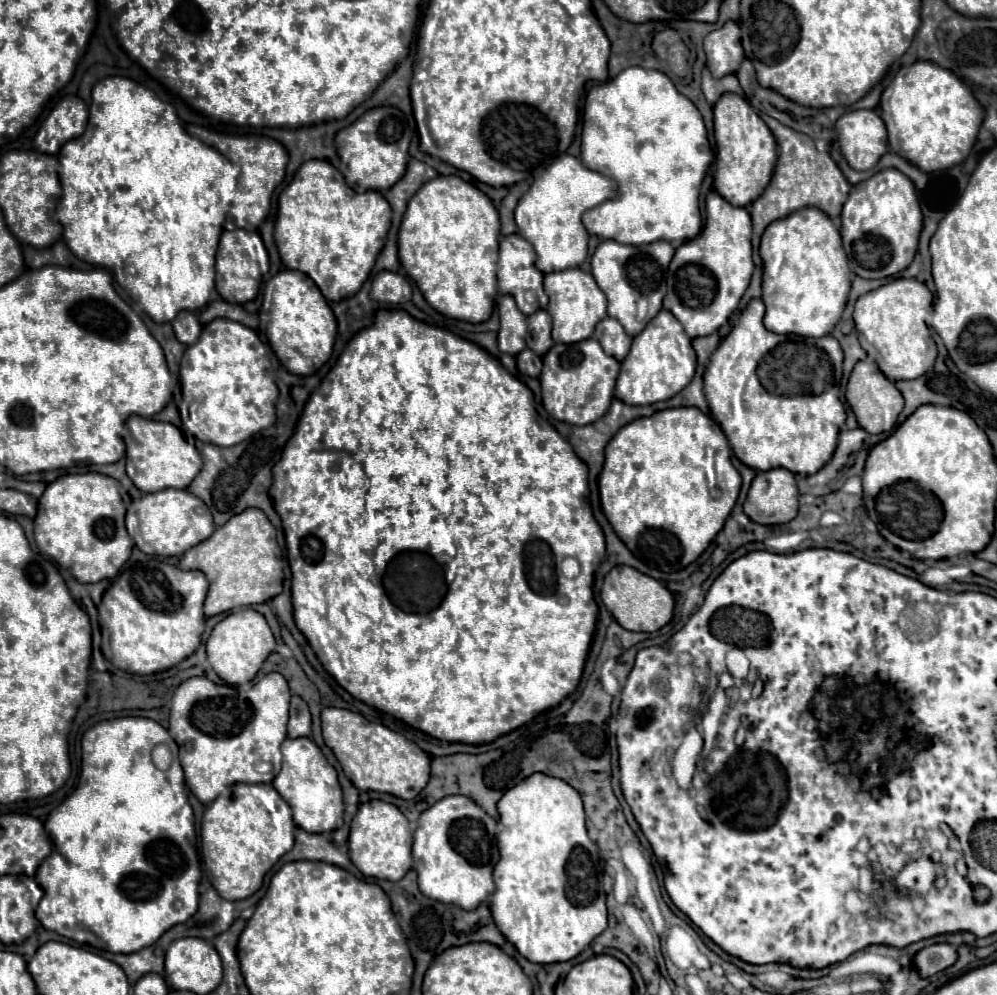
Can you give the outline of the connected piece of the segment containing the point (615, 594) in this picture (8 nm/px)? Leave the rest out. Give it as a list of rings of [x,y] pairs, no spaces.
[[[617,565],[613,567],[601,587],[601,599],[605,607],[611,611],[615,621],[629,629],[629,631],[657,631],[663,625],[667,625],[673,619],[673,609],[675,609],[675,597],[673,593],[661,585],[657,579],[629,567],[629,565]]]

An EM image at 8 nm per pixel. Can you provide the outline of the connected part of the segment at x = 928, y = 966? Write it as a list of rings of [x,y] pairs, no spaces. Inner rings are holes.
[[[937,943],[931,947],[925,947],[917,953],[915,965],[923,977],[929,977],[933,973],[939,973],[947,967],[951,967],[957,961],[957,949],[949,943]]]

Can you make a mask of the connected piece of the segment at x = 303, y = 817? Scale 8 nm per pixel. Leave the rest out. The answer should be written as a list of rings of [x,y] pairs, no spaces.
[[[307,737],[285,739],[281,745],[283,765],[273,781],[277,793],[291,805],[293,821],[307,833],[329,833],[343,825],[343,795],[337,771],[327,763],[321,749]]]

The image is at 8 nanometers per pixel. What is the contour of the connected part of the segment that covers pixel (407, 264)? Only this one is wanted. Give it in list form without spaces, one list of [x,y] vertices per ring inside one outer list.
[[[439,175],[421,185],[413,195],[403,215],[399,229],[399,261],[407,275],[415,279],[427,299],[427,303],[445,317],[481,323],[493,313],[497,297],[497,251],[499,251],[499,213],[493,201],[481,193],[475,185],[463,181],[457,175]]]

